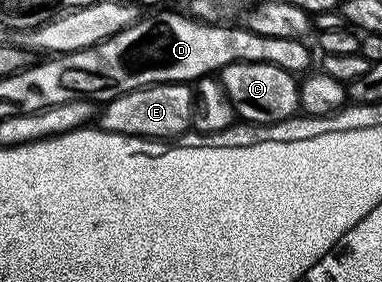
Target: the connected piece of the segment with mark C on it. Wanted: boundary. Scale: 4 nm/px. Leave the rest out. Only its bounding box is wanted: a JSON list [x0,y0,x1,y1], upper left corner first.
[218,62,301,125]

